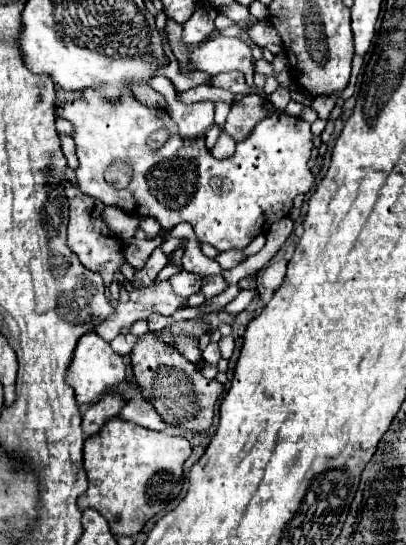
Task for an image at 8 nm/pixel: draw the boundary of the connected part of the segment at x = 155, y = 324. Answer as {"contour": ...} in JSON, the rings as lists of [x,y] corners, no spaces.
{"contour":[[[157,314],[147,320],[149,330],[153,330],[153,332],[155,332],[155,330],[163,330],[165,326],[169,326],[169,324],[173,324],[173,322],[177,322],[177,318],[173,318],[173,316],[171,316],[171,318],[165,318],[165,316],[157,316]]]}

